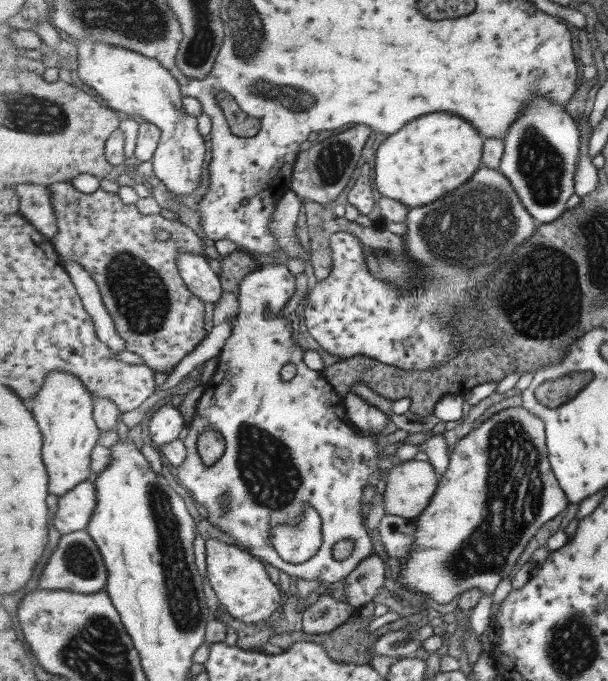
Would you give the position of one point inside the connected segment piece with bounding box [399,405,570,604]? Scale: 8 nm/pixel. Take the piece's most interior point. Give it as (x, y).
(499, 490)

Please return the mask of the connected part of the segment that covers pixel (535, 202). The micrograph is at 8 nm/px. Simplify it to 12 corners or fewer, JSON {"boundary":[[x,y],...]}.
{"boundary":[[536,94],[501,173],[539,224],[575,196],[581,132]]}

